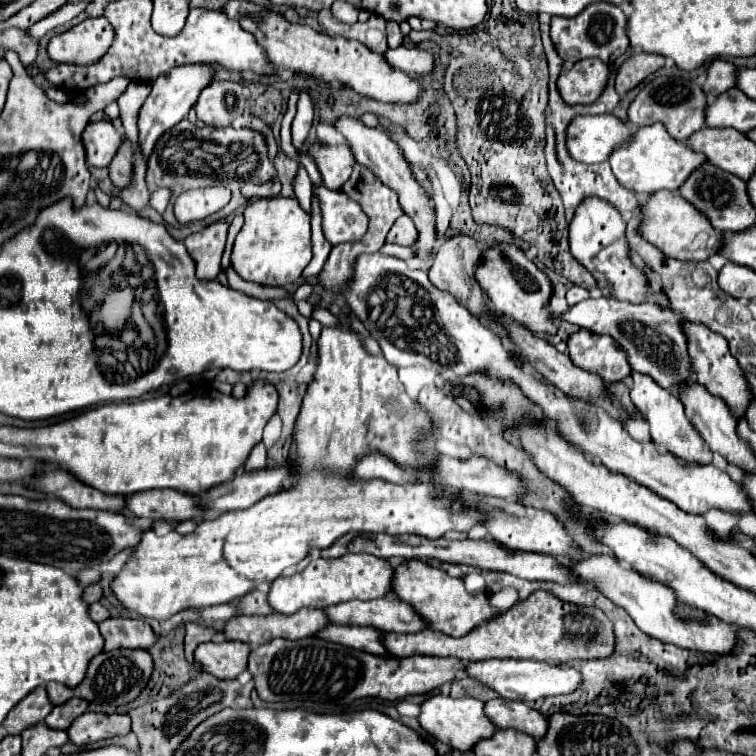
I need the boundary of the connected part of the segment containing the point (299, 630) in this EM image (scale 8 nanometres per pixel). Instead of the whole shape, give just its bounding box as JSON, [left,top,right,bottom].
[226,610,330,648]

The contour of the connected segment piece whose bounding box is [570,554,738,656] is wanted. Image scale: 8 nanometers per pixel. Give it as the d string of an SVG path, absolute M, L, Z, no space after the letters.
M586 556L582 562L570 564L570 568L576 570L582 580L592 584L614 604L622 606L632 616L636 626L648 636L654 636L680 648L716 656L730 656L738 646L738 626L722 622L720 618L706 614L704 610L678 602L674 590L662 586L660 582L652 582L650 578L638 574L634 568L618 564L612 556Z

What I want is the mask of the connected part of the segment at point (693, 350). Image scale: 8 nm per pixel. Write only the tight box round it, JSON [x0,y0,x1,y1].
[684,322,754,420]

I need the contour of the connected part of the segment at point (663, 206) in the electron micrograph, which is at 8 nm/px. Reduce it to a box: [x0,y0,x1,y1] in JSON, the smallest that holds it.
[642,190,724,262]

